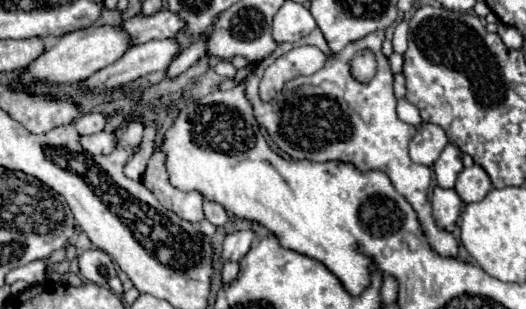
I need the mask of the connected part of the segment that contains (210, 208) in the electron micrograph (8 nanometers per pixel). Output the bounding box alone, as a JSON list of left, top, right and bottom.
[204,200,228,226]

